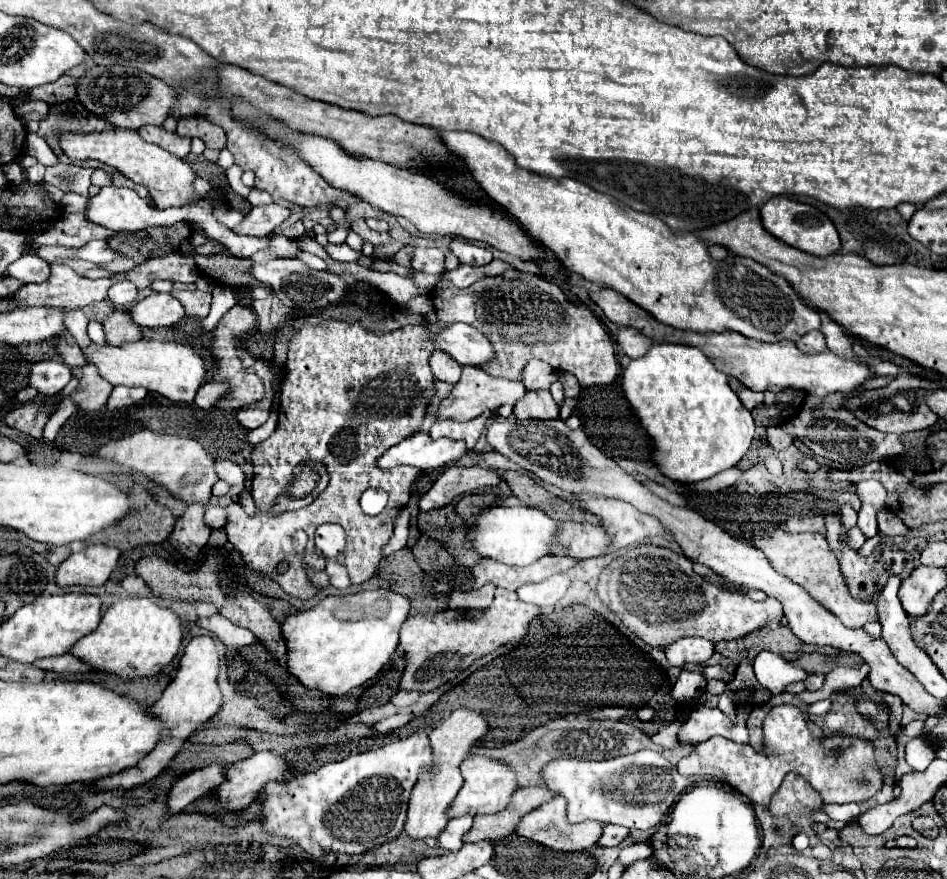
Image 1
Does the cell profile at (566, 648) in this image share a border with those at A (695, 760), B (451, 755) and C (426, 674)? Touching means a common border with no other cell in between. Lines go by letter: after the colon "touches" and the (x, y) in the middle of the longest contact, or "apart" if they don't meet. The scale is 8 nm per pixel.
A: apart
B: touches (471, 710)
C: touches (527, 631)

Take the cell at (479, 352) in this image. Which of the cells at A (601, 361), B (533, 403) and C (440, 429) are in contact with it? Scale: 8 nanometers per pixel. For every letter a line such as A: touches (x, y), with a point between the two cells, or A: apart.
A: touches (479, 332)
B: apart
C: apart

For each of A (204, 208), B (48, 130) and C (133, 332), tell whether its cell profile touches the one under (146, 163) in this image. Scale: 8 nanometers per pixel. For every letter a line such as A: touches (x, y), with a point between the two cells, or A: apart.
A: touches (170, 206)
B: touches (79, 132)
C: apart

